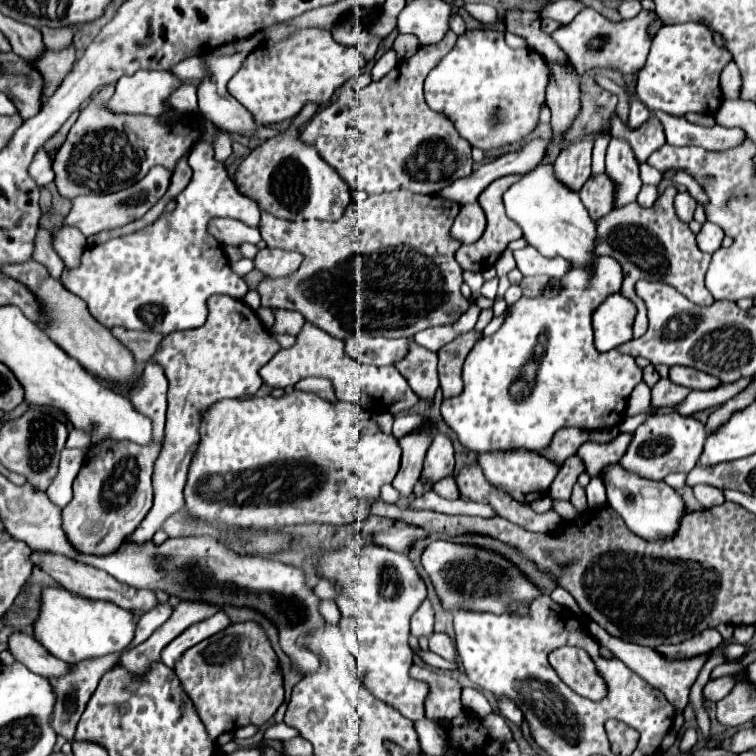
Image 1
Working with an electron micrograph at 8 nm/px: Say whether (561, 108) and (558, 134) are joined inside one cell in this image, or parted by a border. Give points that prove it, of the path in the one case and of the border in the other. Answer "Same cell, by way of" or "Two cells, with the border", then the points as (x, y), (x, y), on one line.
Same cell, by way of (562, 121)

